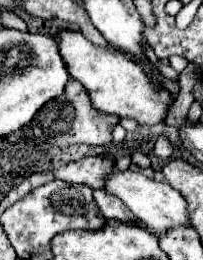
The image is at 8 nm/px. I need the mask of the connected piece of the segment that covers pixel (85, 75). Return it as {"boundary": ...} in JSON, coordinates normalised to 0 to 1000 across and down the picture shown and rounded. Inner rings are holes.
{"boundary":[[[315,115],[286,123],[276,146],[296,162],[296,200],[335,254],[345,292],[433,346],[473,423],[502,423],[512,438],[571,438],[591,454],[650,454],[680,477],[719,477],[719,485],[768,485],[818,469],[837,400],[857,392],[857,362],[759,331],[680,246],[621,231],[591,200],[542,208],[502,185],[463,185],[404,138],[404,123]]]}

